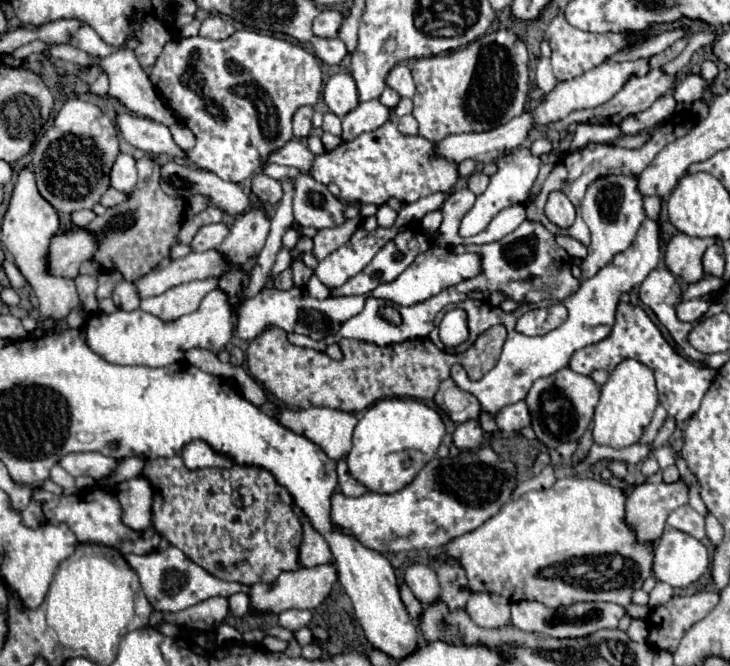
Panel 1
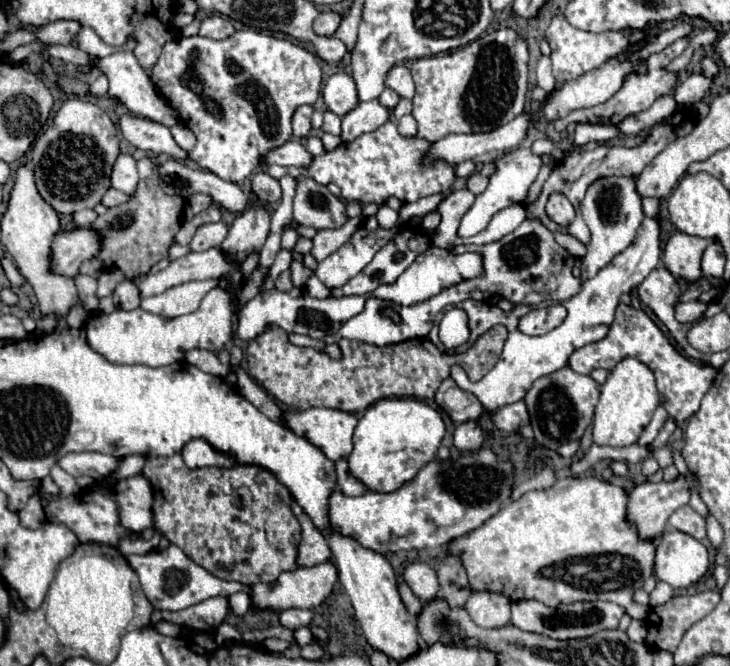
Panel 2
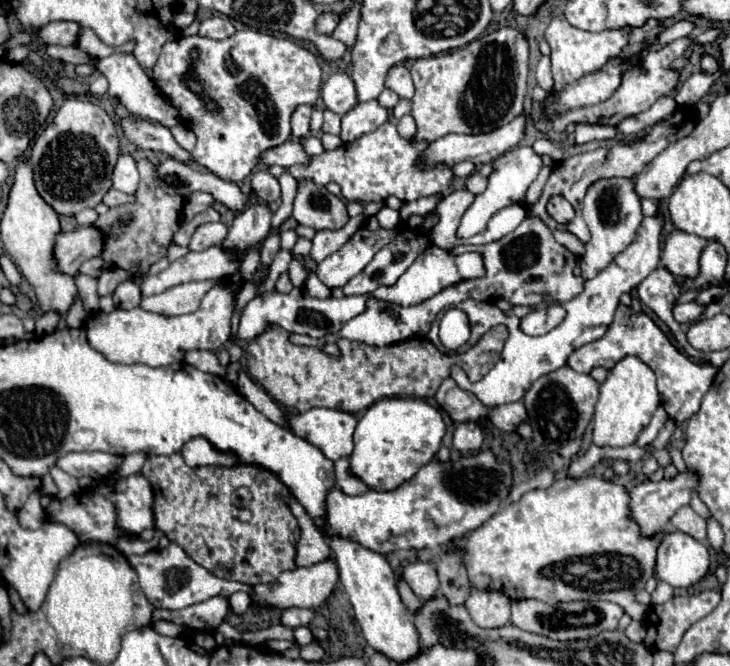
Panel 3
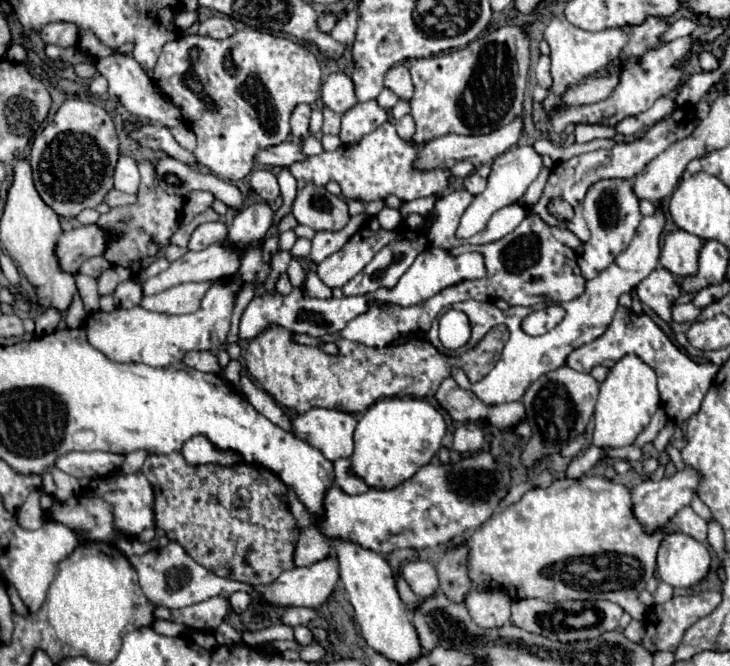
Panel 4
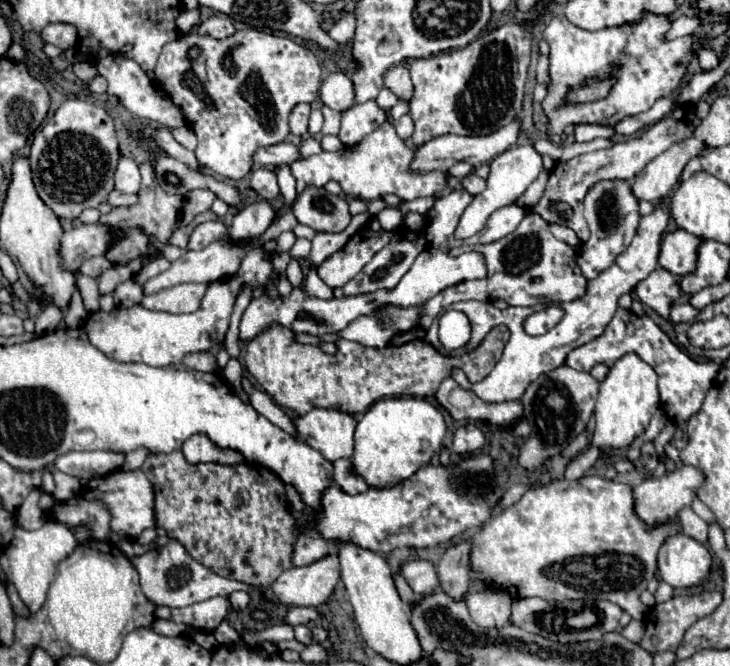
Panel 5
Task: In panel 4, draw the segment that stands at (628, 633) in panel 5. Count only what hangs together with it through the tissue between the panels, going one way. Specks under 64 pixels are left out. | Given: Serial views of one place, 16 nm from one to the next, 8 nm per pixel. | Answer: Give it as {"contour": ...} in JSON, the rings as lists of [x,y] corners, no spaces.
{"contour":[[[632,620],[630,626],[624,630],[624,636],[628,636],[628,640],[632,640],[632,642],[640,642],[644,638],[644,632],[646,632],[644,624],[638,620]]]}

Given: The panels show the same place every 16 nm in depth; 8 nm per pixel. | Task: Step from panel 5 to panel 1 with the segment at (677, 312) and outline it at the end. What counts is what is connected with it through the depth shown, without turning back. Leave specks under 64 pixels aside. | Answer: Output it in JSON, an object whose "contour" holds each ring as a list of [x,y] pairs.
{"contour":[[[694,298],[694,300],[680,302],[676,312],[682,322],[698,322],[708,312],[710,304],[712,304],[710,298]]]}

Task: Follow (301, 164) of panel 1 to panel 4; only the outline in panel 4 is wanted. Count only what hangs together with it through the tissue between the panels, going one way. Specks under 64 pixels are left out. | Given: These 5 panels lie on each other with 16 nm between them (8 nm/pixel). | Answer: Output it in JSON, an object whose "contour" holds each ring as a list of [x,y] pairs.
{"contour":[[[284,142],[280,146],[266,148],[256,156],[256,168],[270,168],[270,166],[292,166],[296,162],[304,162],[306,154],[298,142]]]}

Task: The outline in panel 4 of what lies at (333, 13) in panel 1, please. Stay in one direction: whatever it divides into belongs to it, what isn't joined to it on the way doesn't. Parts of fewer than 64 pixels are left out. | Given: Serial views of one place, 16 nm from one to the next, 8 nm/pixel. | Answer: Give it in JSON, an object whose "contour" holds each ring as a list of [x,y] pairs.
{"contour":[[[320,14],[320,18],[318,18],[318,30],[324,32],[324,34],[330,34],[332,28],[336,26],[336,22],[338,22],[338,18],[334,14]]]}

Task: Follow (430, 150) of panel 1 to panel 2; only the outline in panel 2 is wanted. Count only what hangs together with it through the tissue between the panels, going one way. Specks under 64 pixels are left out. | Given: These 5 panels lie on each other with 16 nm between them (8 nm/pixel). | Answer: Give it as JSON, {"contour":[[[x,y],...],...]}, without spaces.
{"contour":[[[388,120],[378,130],[362,134],[362,136],[358,136],[352,142],[340,144],[332,152],[324,152],[324,154],[316,156],[314,162],[312,162],[312,168],[308,168],[308,170],[302,170],[302,168],[284,168],[284,166],[278,166],[278,164],[268,164],[264,168],[264,172],[270,174],[276,180],[280,180],[282,176],[288,174],[288,176],[294,176],[294,178],[296,176],[312,176],[318,184],[330,184],[330,182],[334,182],[334,184],[340,186],[342,200],[346,200],[346,202],[362,202],[362,204],[374,202],[374,204],[384,204],[390,196],[398,198],[400,202],[416,202],[422,196],[430,196],[430,194],[436,194],[436,192],[448,192],[454,186],[454,182],[456,182],[456,168],[454,168],[454,164],[448,164],[444,160],[430,160],[428,158],[430,146],[432,146],[432,142],[428,142],[424,138],[418,138],[418,136],[404,138],[396,130],[396,122]]]}

